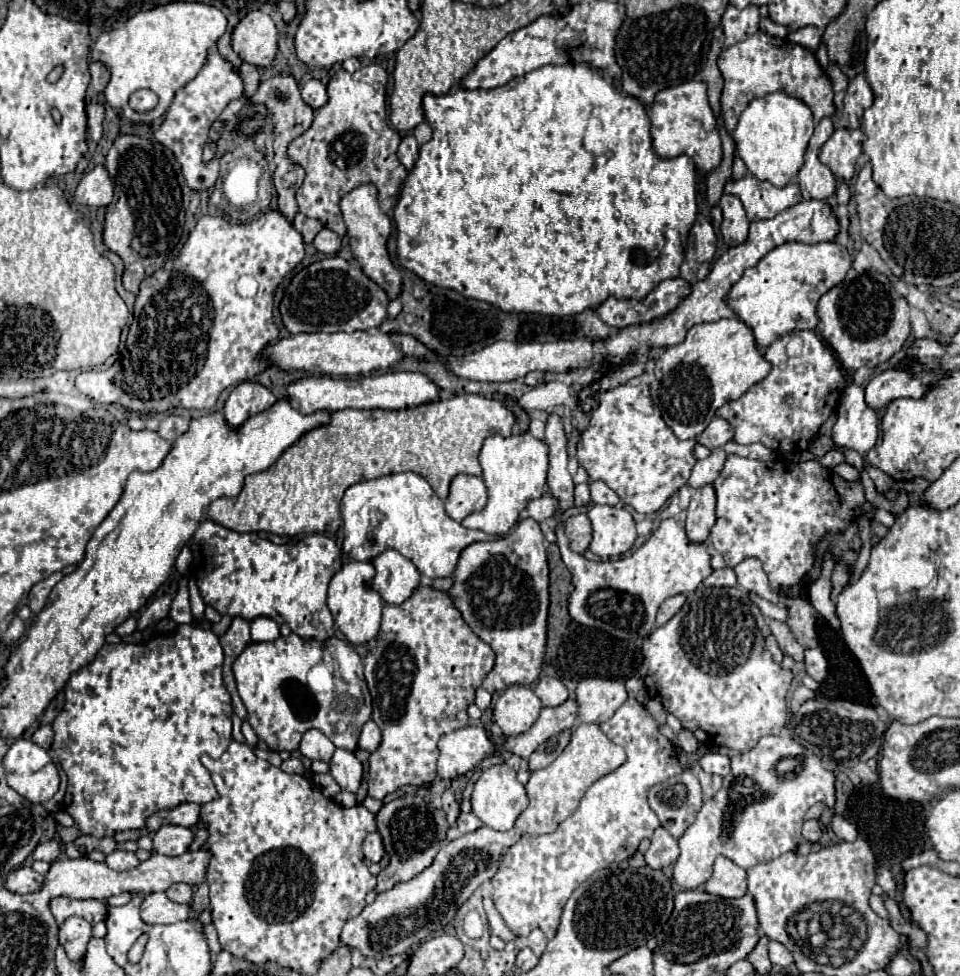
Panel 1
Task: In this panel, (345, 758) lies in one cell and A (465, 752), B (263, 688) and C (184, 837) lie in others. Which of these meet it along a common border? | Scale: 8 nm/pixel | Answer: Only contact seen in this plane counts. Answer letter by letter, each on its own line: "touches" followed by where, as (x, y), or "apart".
A: apart
B: touches (346, 749)
C: apart

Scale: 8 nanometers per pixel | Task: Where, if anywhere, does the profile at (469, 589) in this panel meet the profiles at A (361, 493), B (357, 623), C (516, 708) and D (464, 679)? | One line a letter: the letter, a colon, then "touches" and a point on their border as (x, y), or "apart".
A: touches (470, 544)
B: apart
C: touches (517, 683)
D: touches (483, 641)

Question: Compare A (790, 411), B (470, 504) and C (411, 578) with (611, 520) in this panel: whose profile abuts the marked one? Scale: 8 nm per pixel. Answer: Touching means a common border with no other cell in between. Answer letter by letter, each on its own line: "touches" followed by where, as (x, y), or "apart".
A: apart
B: apart
C: apart

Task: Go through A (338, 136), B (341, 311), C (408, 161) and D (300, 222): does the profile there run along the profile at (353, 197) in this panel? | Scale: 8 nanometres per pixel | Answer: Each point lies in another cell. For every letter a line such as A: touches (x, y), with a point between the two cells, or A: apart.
A: touches (348, 192)
B: touches (373, 280)
C: apart
D: apart

